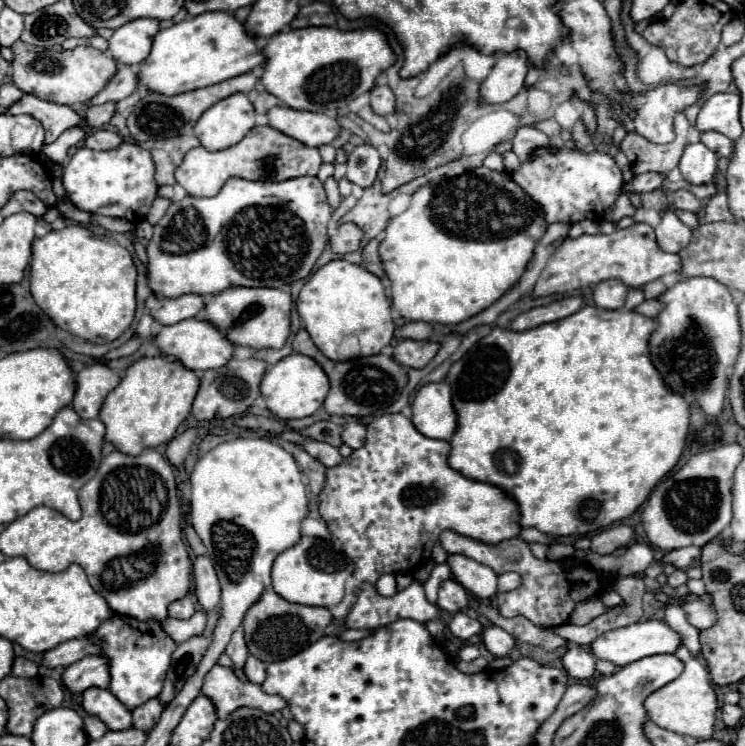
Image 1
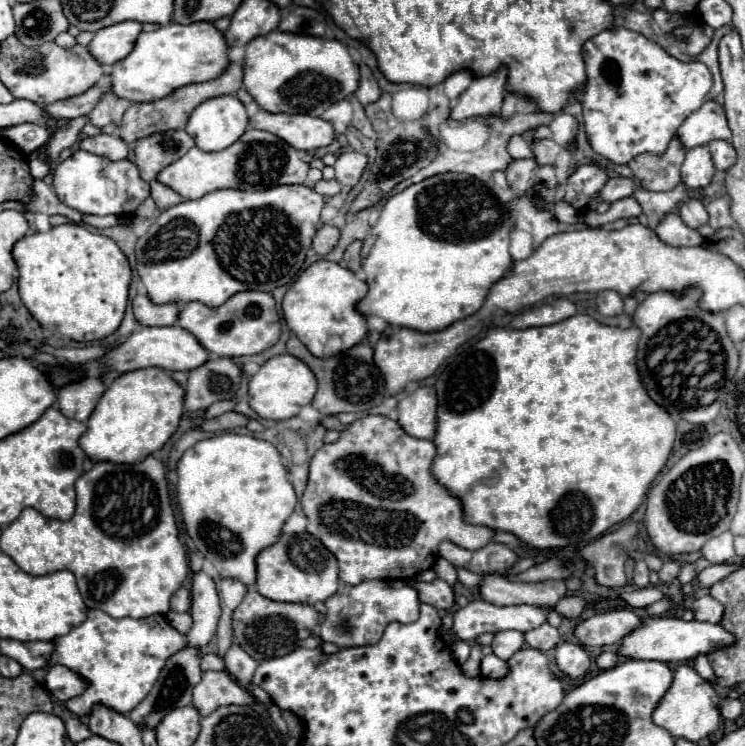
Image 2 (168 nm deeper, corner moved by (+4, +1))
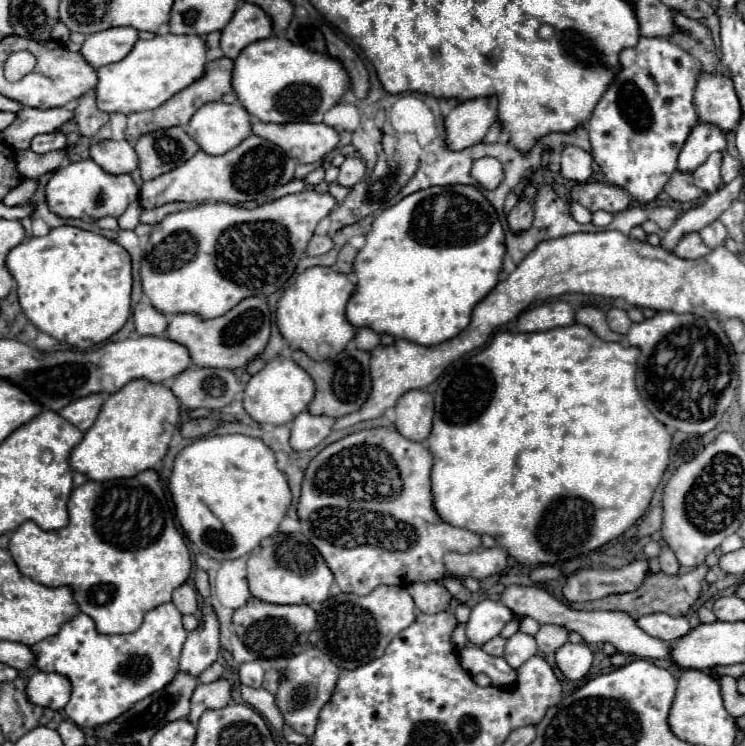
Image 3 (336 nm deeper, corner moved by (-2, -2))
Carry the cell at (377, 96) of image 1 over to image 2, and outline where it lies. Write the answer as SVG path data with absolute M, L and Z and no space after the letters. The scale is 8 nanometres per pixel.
M360 64L360 86L354 92L354 96L360 100L360 104L372 104L380 98L380 88L378 82L374 80L370 68L366 64Z

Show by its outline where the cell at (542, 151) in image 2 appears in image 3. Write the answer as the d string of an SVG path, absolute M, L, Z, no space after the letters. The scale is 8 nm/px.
M564 145L562 149L562 159L560 159L560 173L566 179L584 183L592 175L592 157L580 147L574 145Z

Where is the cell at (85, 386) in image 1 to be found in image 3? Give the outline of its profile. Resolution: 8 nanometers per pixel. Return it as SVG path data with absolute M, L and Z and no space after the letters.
M94 393L94 395L88 395L88 397L72 401L70 405L66 405L60 411L60 415L66 421L70 421L72 425L76 425L80 431L86 431L96 421L96 415L98 415L102 403L104 403L104 395Z

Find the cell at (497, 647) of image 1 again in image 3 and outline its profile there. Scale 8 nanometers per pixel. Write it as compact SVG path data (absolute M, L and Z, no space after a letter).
M514 633L508 641L506 641L506 647L504 647L504 659L508 661L510 667L518 669L528 657L536 655L538 653L538 647L536 647L536 641L534 637L526 635L526 633Z

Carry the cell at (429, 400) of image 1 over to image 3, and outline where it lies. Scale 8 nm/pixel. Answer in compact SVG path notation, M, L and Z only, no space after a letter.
M408 391L396 403L396 429L410 441L426 441L432 431L434 399L428 391Z

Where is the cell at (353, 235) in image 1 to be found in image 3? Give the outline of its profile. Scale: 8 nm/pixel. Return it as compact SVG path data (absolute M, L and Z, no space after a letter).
M314 235L308 243L308 249L306 249L306 255L310 257L316 257L316 255L324 255L328 253L330 249L334 247L334 241L330 235Z

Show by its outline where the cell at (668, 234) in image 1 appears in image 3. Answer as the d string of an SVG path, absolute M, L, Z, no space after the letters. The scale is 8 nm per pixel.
M686 233L678 245L674 247L674 253L682 259L696 259L696 257L704 257L710 253L710 247L706 247L700 239L698 233Z

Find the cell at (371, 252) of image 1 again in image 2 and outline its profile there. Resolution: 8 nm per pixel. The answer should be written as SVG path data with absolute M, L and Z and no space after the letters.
M352 242L342 256L342 264L354 274L360 272L360 248L362 248L362 242Z

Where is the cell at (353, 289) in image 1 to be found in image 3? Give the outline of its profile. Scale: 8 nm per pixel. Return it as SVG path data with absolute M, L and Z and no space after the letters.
M310 267L284 291L278 301L276 323L290 349L302 349L314 361L326 361L346 349L356 337L356 327L346 319L346 303L356 285L332 267Z

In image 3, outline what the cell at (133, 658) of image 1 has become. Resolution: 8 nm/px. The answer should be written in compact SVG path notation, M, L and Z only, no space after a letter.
M164 603L164 605L148 611L140 629L136 629L134 633L128 633L128 635L102 635L96 631L94 619L86 613L80 613L70 623L64 623L58 635L36 643L32 647L32 651L36 653L36 665L40 671L56 671L70 679L72 701L68 701L68 705L64 707L66 715L76 725L94 729L94 727L114 721L116 717L120 717L122 713L132 709L144 697L166 687L172 681L172 677L178 673L178 659L180 659L184 641L186 641L186 631L182 627L180 611L172 603Z

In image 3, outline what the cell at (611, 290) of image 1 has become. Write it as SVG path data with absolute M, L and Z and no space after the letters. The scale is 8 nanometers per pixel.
M612 307L612 309L608 311L608 325L610 325L616 333L626 333L628 327L632 325L632 321L628 319L628 315L626 315L624 309Z

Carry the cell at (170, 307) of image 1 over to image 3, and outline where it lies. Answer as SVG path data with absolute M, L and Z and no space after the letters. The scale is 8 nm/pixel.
M138 303L136 305L136 331L140 335L166 335L168 329L168 317L160 311L156 311L150 303Z

